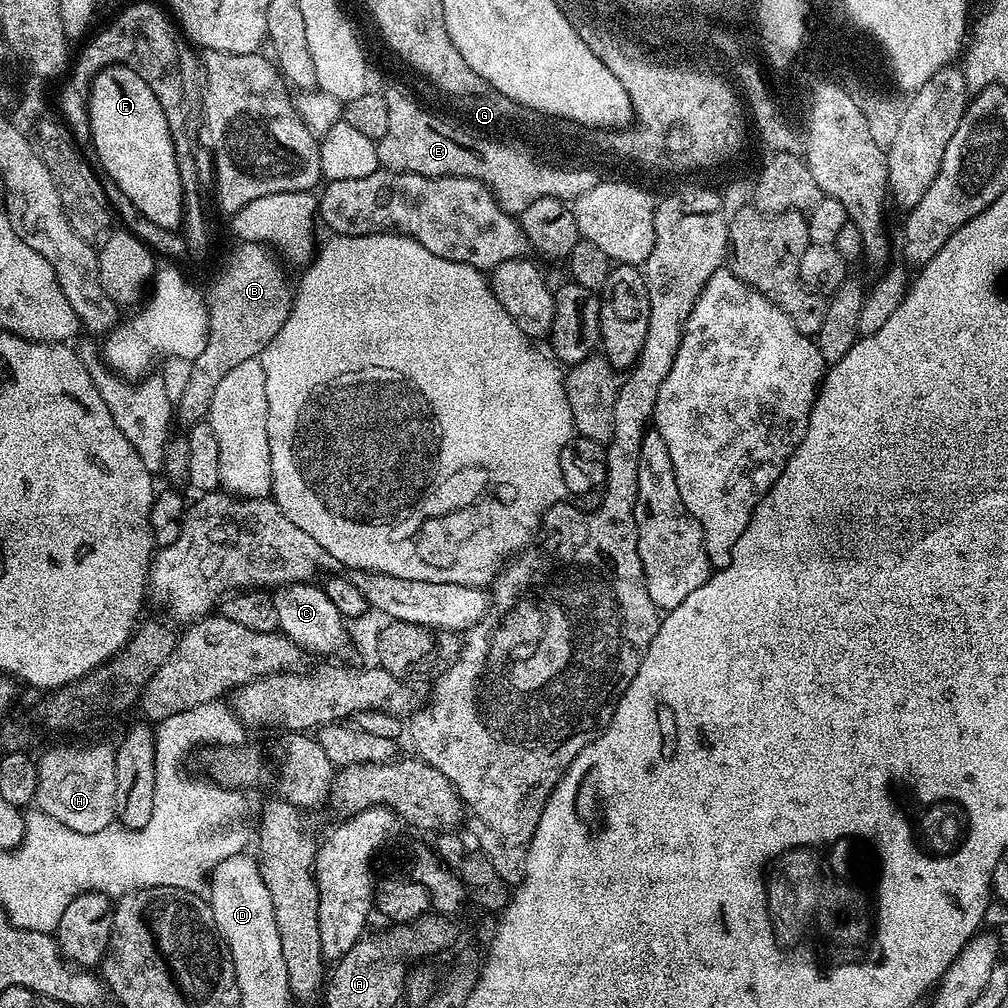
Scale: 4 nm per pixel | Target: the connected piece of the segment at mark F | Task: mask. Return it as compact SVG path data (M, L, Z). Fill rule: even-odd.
M112 64L92 80L88 90L88 134L90 148L91 151L96 151L98 164L100 159L99 167L110 174L110 178L114 178L118 186L122 186L122 194L126 194L126 198L130 198L130 202L138 206L141 214L150 218L154 226L179 229L184 218L184 191L178 178L178 162L170 126L158 98L154 98L154 90L150 90L141 76L125 64Z

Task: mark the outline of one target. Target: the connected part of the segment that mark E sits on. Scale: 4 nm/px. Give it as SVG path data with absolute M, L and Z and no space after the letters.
M392 86L389 92L385 91L383 97L390 115L386 134L382 134L376 145L381 169L423 176L474 178L490 188L498 203L513 214L524 212L526 206L538 202L538 198L575 202L582 194L594 190L596 183L591 167L555 168L548 162L534 164L516 149L476 139L476 136L458 130L428 112L420 112L420 108L405 99L396 86Z

